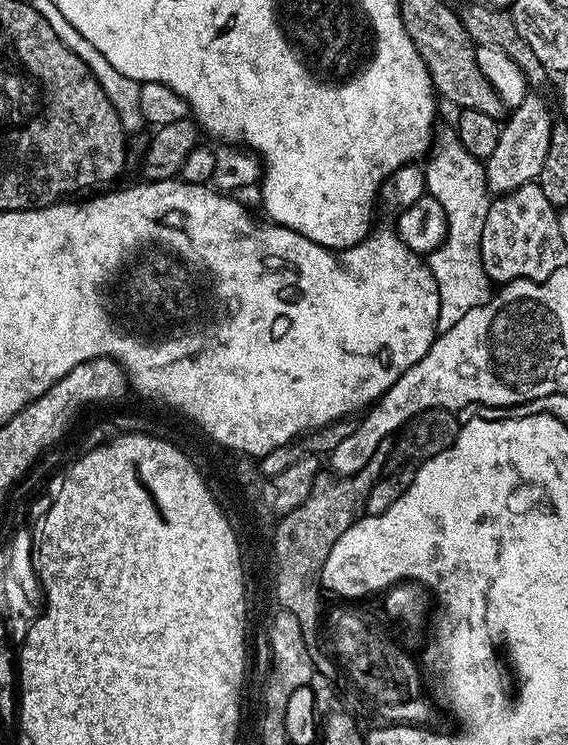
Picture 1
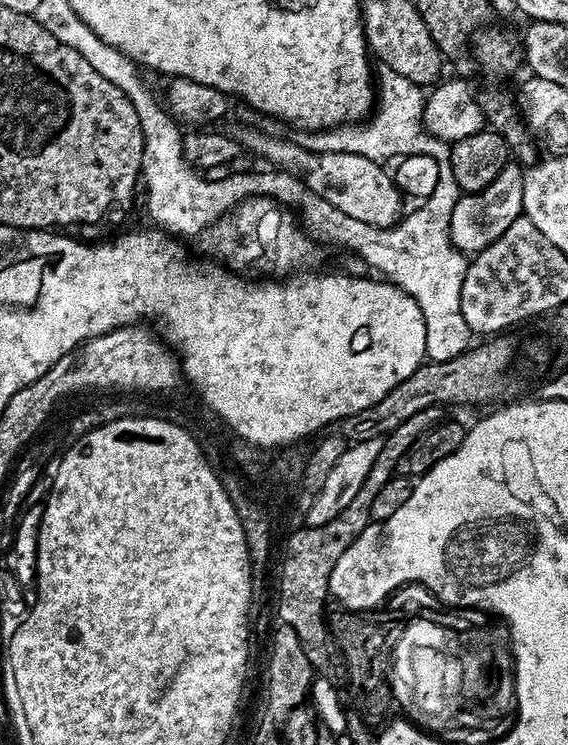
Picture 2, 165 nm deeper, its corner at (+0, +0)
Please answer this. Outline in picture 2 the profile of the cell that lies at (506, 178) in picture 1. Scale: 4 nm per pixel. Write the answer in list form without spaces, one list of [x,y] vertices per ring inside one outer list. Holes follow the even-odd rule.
[[[510,162],[499,172],[494,182],[484,191],[463,193],[454,206],[451,214],[451,240],[460,252],[473,256],[486,246],[493,244],[506,232],[511,222],[523,215],[523,191],[525,171],[515,163]]]

